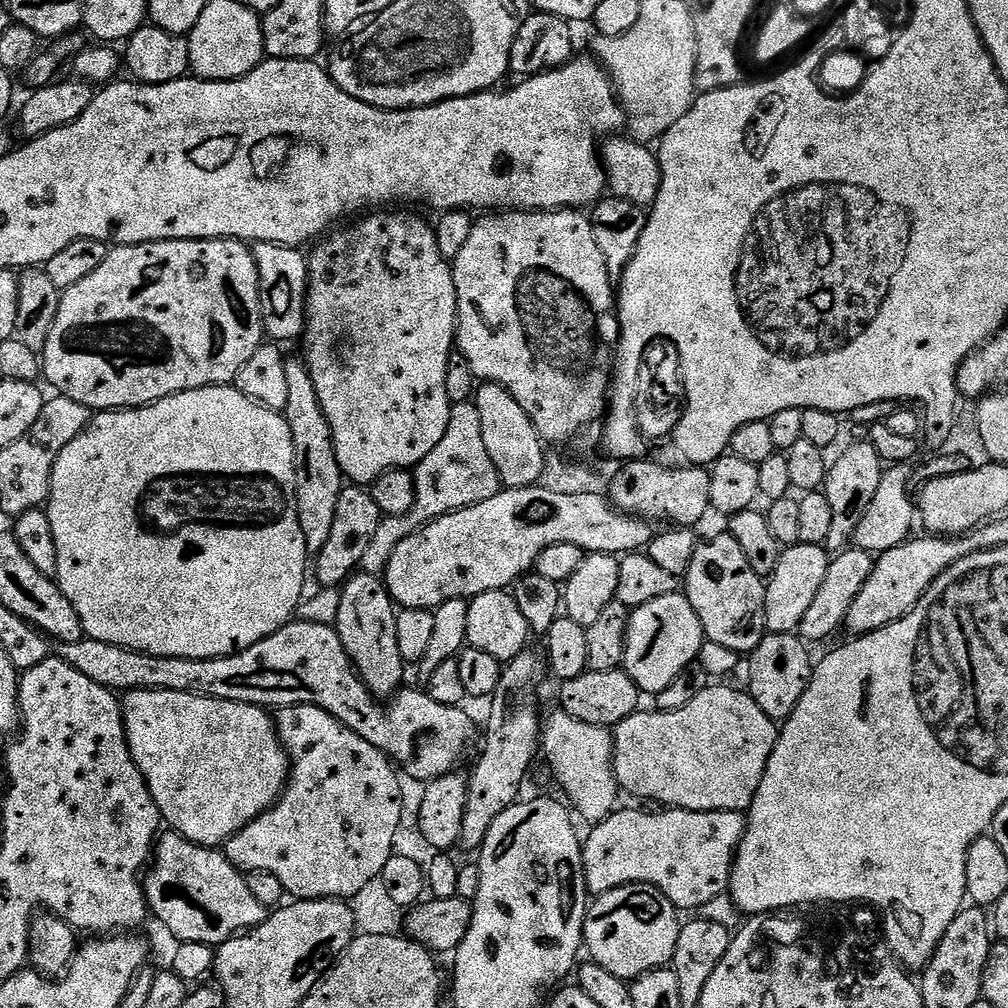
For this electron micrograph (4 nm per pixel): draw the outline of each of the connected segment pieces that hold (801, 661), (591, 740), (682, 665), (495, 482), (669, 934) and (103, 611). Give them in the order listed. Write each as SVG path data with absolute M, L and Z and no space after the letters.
M773 632L765 635L764 641L747 657L747 691L756 699L758 706L767 716L780 722L798 706L802 694L812 681L814 656L808 653L809 645L799 635L790 632Z
M556 710L542 724L542 760L544 756L553 778L568 795L567 803L574 809L575 815L589 820L592 826L617 811L616 799L622 796L612 761L613 739L613 733L605 725L587 724L562 710Z
M671 592L646 606L631 609L622 667L641 693L667 693L691 669L688 667L697 663L705 643L702 622L698 622L698 614L694 614L694 606L690 606L687 595Z
M475 403L453 404L446 434L442 434L442 442L438 442L438 446L434 446L434 450L430 450L430 454L426 454L426 458L422 458L422 462L415 465L414 486L416 487L414 506L407 515L384 516L381 519L378 534L374 534L374 542L370 542L370 550L366 550L364 555L363 571L373 574L383 573L396 547L408 536L419 532L425 524L431 524L446 514L469 508L478 502L486 502L486 498L494 498L500 493L502 490L500 475L494 462L490 462L490 454L486 454L486 446L482 442L482 418L478 415Z
M623 884L621 888L599 893L589 903L584 919L583 947L595 963L631 982L671 961L682 927L680 916L670 898L653 884Z
M234 386L186 390L185 392L179 392L173 396L162 398L156 404L147 404L145 408L126 408L115 412L95 413L92 419L89 420L88 426L82 435L74 438L74 442L70 442L70 446L66 446L66 450L62 450L62 454L58 454L58 462L54 462L52 489L48 495L46 511L50 518L50 530L54 530L54 546L58 550L58 570L54 579L59 584L62 594L66 594L70 606L74 606L74 610L84 627L84 635L87 639L106 642L119 648L128 648L131 652L145 652L151 656L213 660L214 658L222 658L223 656L233 656L236 652L245 652L250 646L262 642L267 636L274 634L278 629L289 623L297 615L298 609L305 599L304 575L307 572L309 575L310 572L310 553L306 546L306 538L302 538L302 526L298 526L294 438L290 434L290 426L287 420L284 419L281 413L271 412L269 408L263 408L261 404L256 404L250 398L246 398L246 394L242 394Z

